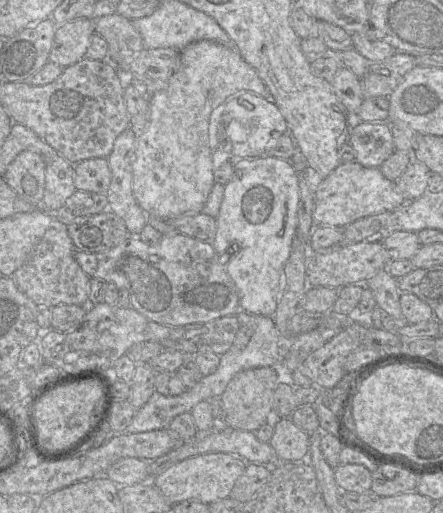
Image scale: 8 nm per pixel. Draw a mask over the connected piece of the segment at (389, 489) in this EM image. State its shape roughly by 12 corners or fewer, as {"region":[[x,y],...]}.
{"region":[[395,465],[372,473],[379,497],[415,492],[420,476]]}

